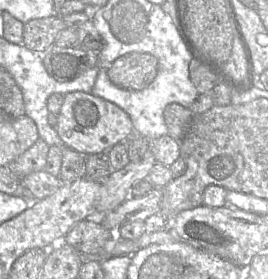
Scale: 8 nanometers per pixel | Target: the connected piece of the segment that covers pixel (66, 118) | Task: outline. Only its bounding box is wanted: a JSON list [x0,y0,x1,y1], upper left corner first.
[56,92,134,156]

